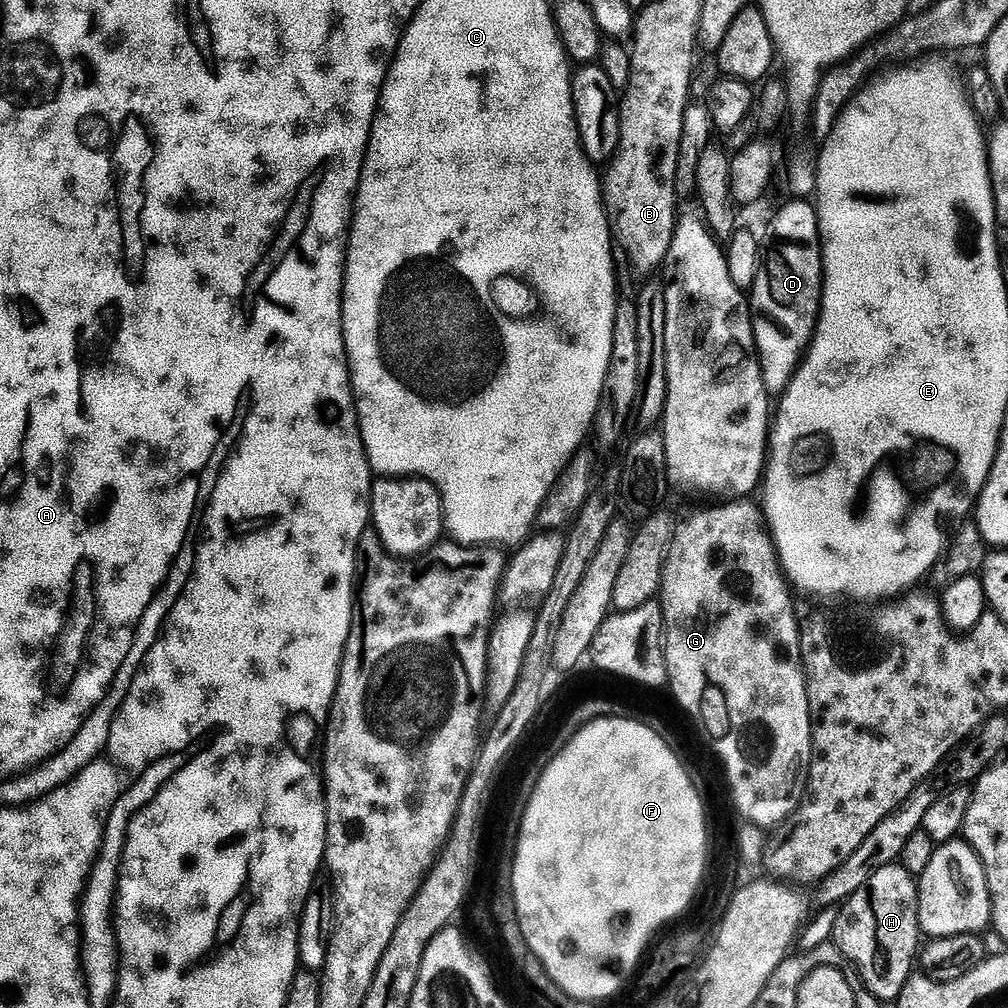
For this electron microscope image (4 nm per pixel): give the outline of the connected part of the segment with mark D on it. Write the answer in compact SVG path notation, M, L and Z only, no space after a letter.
M792 198L789 204L784 204L776 212L772 220L772 241L766 244L766 259L763 261L762 270L757 274L756 284L750 289L750 303L754 309L754 323L756 334L756 353L760 357L761 372L764 375L765 388L770 394L784 394L796 375L802 361L805 359L810 345L816 335L816 326L820 323L820 305L824 302L824 254L820 239L820 219L816 216L816 209L807 199Z

